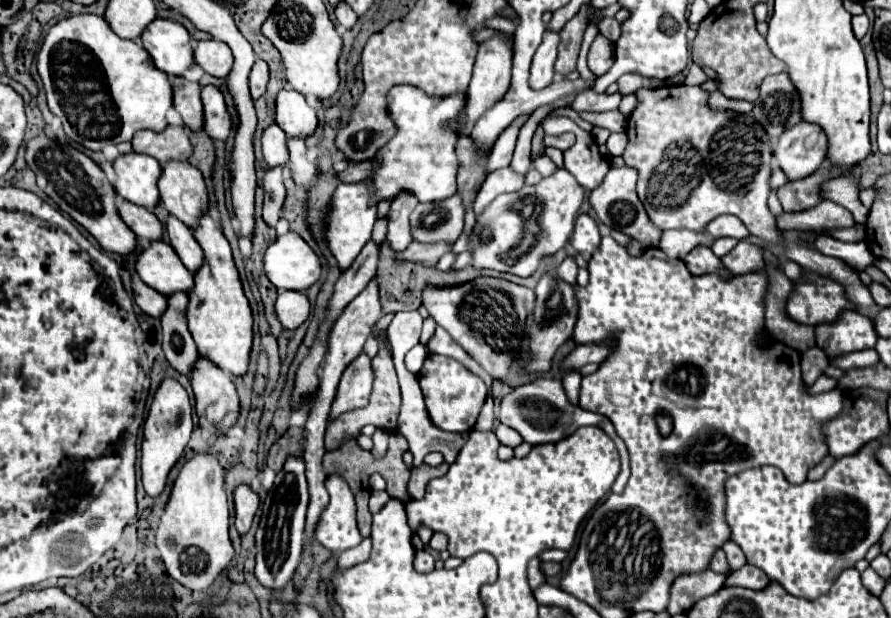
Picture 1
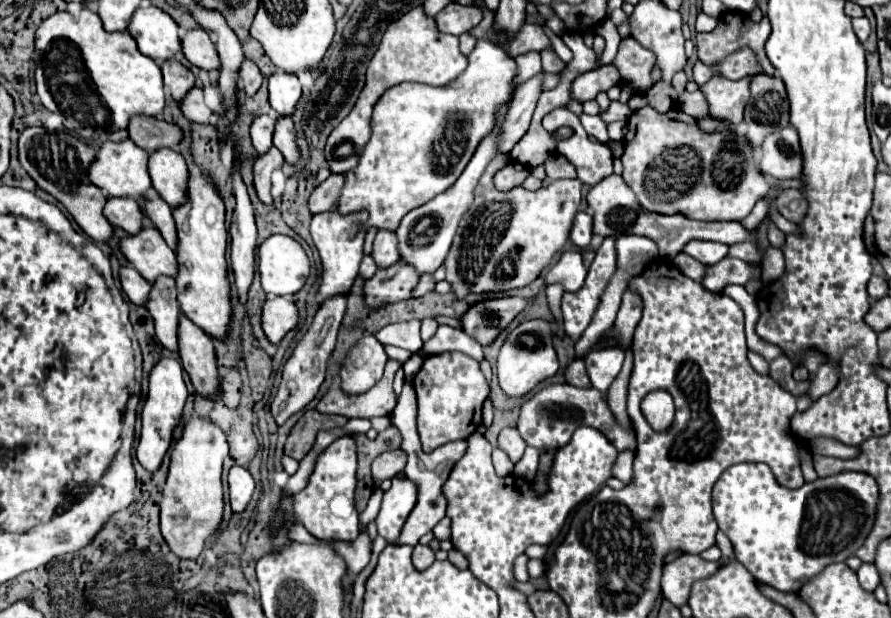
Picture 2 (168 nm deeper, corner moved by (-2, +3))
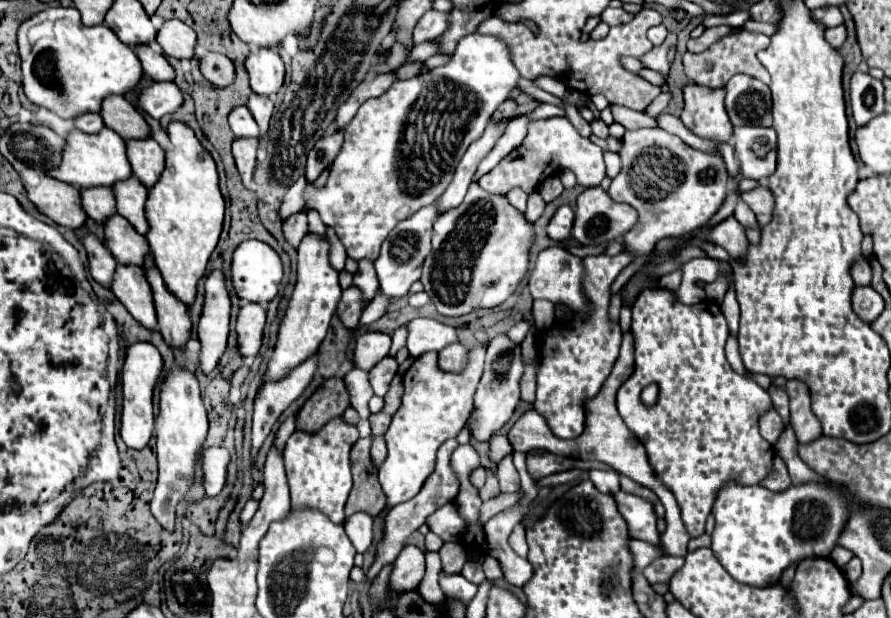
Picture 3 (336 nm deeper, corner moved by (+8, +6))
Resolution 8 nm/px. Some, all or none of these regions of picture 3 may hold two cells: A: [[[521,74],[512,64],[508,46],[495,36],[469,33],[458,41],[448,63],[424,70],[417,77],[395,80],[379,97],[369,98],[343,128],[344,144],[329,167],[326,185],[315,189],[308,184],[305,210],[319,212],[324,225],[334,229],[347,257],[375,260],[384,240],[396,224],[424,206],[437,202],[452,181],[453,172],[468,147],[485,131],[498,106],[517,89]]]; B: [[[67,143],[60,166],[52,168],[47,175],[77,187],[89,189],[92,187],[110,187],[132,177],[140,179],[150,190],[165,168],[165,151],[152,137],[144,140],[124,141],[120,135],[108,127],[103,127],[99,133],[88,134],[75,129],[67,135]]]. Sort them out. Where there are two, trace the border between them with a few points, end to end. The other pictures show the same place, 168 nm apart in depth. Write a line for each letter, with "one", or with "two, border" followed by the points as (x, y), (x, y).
A: one
B: two, border (127, 141), (125, 143), (126, 154), (133, 173)

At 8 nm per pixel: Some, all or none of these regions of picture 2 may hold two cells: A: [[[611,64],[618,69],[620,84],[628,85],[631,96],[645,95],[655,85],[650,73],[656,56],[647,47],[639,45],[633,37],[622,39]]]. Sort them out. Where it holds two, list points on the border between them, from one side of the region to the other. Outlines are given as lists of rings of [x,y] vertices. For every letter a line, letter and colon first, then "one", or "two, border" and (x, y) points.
A: one

